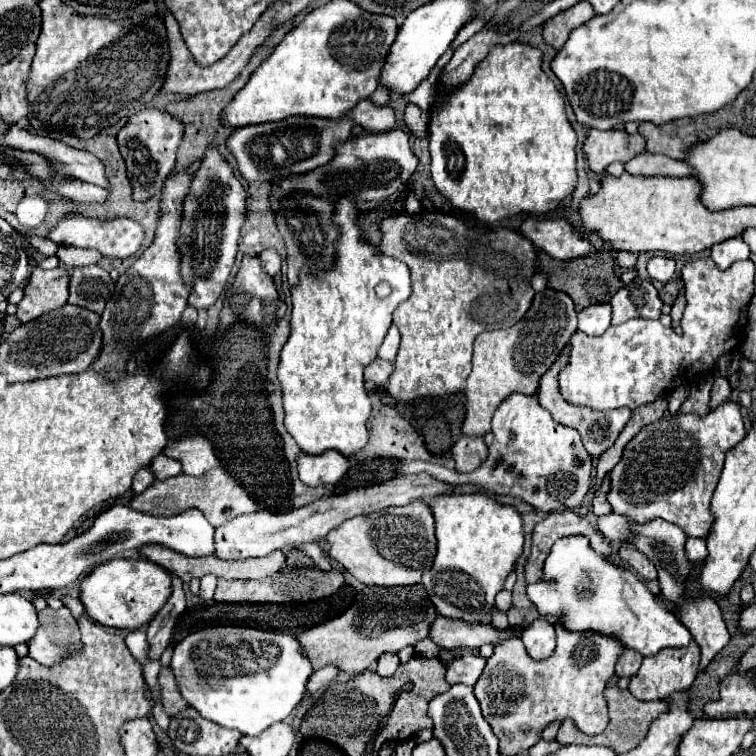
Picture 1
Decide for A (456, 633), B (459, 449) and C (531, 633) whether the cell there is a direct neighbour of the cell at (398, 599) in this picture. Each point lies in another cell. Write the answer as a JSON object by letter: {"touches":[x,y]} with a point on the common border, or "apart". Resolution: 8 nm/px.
{"A":{"touches":[431,624]},"B":"apart","C":"apart"}

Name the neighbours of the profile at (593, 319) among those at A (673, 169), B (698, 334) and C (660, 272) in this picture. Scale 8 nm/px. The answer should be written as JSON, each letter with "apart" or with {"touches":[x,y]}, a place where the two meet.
{"A":"apart","B":{"touches":[592,336]},"C":"apart"}

